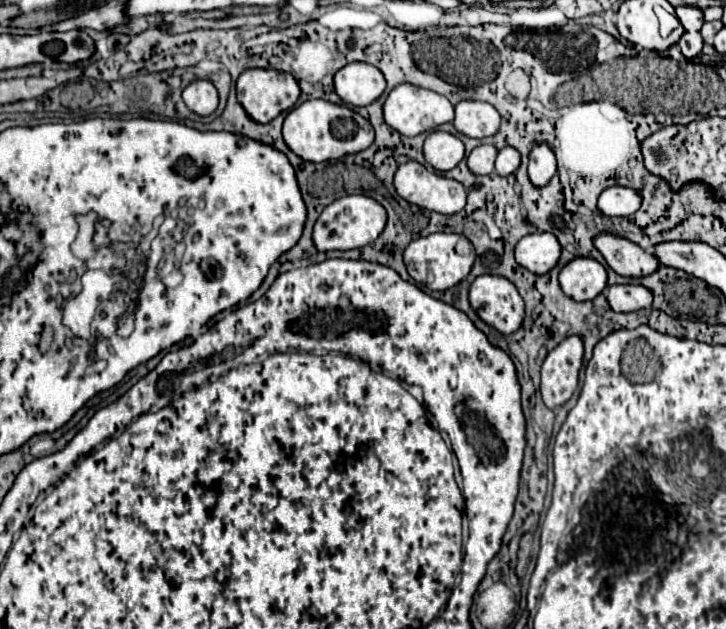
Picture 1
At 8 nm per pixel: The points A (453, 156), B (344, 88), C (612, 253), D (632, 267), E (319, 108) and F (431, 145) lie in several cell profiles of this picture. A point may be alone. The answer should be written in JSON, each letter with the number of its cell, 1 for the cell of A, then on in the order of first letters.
{"A":1,"B":2,"C":3,"D":3,"E":4,"F":1}

